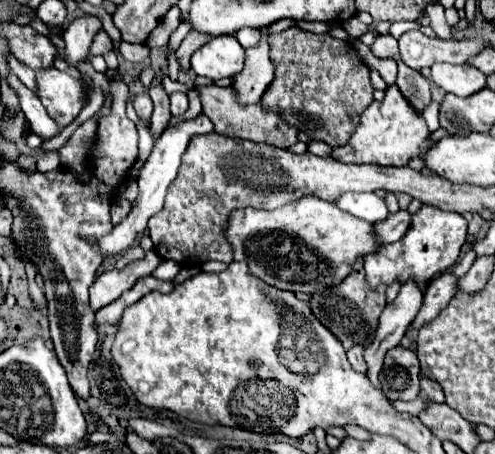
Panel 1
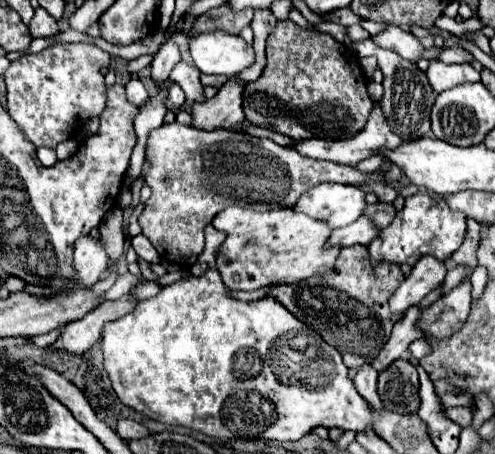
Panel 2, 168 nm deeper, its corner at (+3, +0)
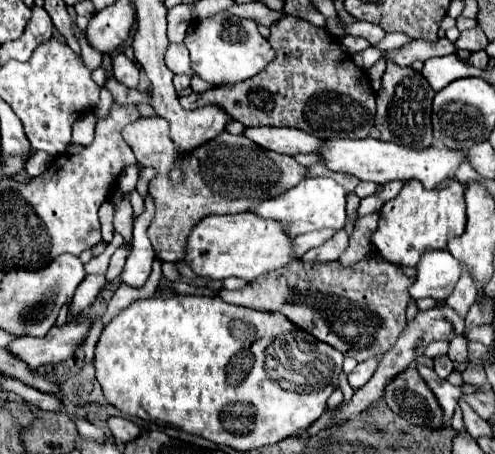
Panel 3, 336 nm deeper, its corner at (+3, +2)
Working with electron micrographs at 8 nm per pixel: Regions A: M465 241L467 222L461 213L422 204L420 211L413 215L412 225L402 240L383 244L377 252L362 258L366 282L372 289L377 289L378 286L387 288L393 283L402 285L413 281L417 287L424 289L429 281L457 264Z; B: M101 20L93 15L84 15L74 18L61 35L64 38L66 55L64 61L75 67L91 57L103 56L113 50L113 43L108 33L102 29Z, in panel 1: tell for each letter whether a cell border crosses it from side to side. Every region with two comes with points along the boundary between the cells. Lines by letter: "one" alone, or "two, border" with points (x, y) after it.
A: one
B: two, border (101, 27), (95, 33), (89, 46), (87, 59)

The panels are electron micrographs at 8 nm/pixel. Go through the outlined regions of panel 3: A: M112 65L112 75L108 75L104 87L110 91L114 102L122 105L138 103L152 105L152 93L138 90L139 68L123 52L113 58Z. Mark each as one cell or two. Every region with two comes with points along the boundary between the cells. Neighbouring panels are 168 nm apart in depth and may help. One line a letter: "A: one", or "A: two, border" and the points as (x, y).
A: two, border (111, 75), (129, 88), (137, 89)

